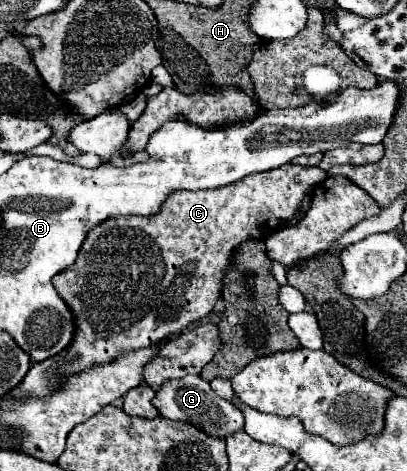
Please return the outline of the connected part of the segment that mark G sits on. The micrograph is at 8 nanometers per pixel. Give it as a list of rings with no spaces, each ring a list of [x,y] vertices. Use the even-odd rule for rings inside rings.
[[[186,376],[180,380],[164,382],[154,396],[154,406],[158,408],[160,416],[164,416],[168,420],[188,422],[188,424],[196,426],[198,430],[202,430],[204,434],[210,434],[214,438],[226,440],[230,434],[244,430],[244,414],[228,400],[216,396],[212,392],[210,384],[206,380],[202,380],[200,376]]]

